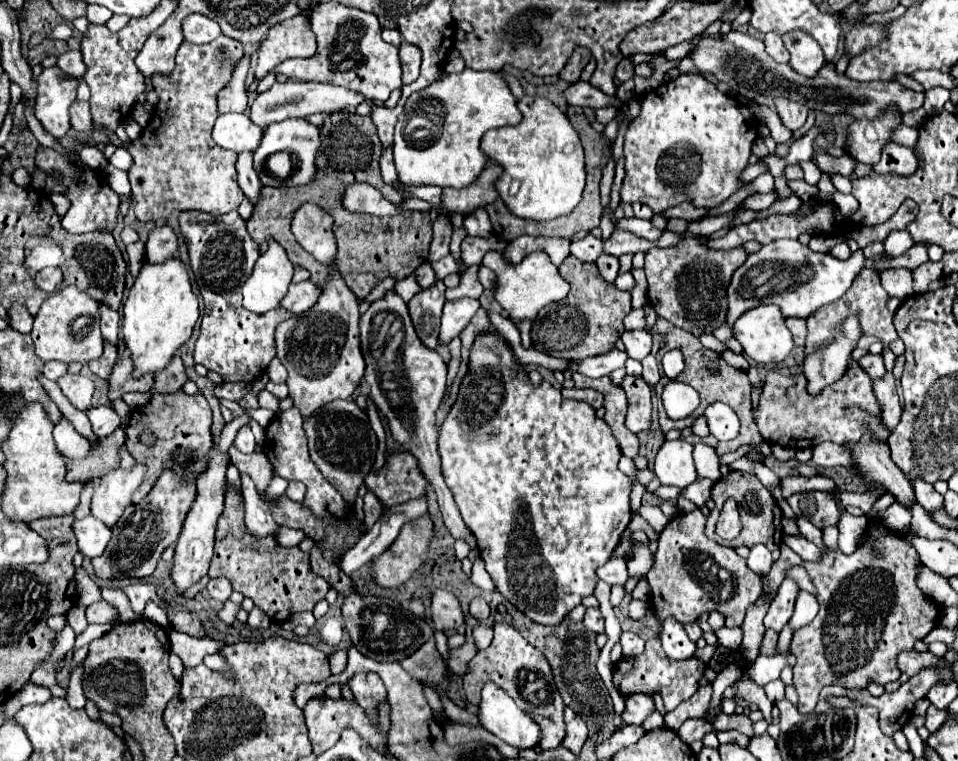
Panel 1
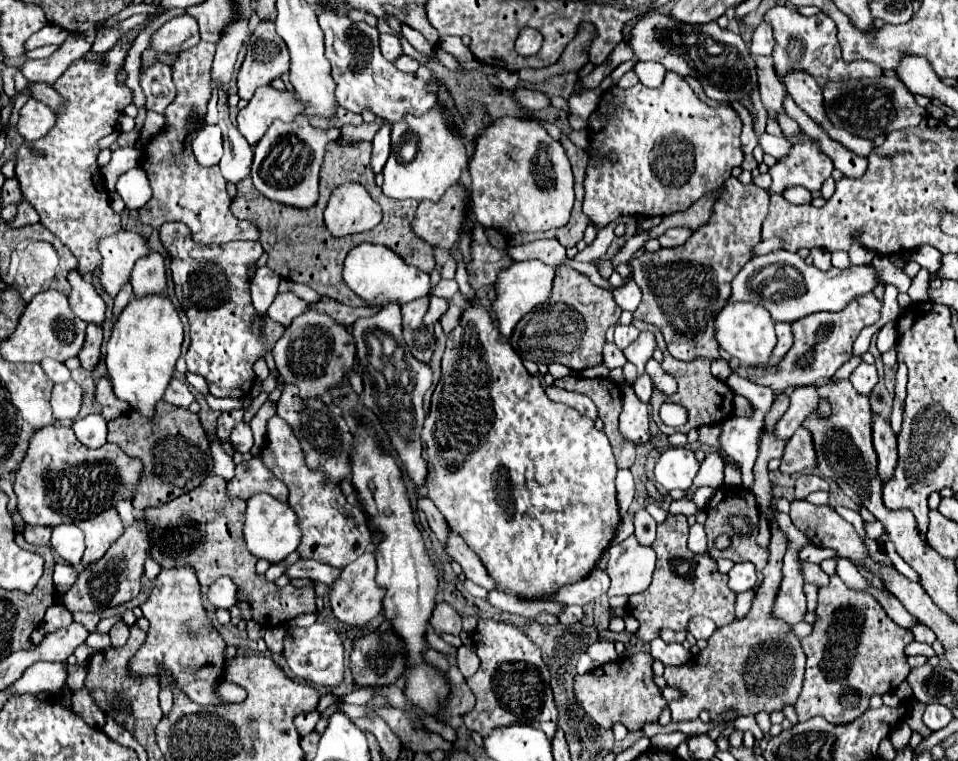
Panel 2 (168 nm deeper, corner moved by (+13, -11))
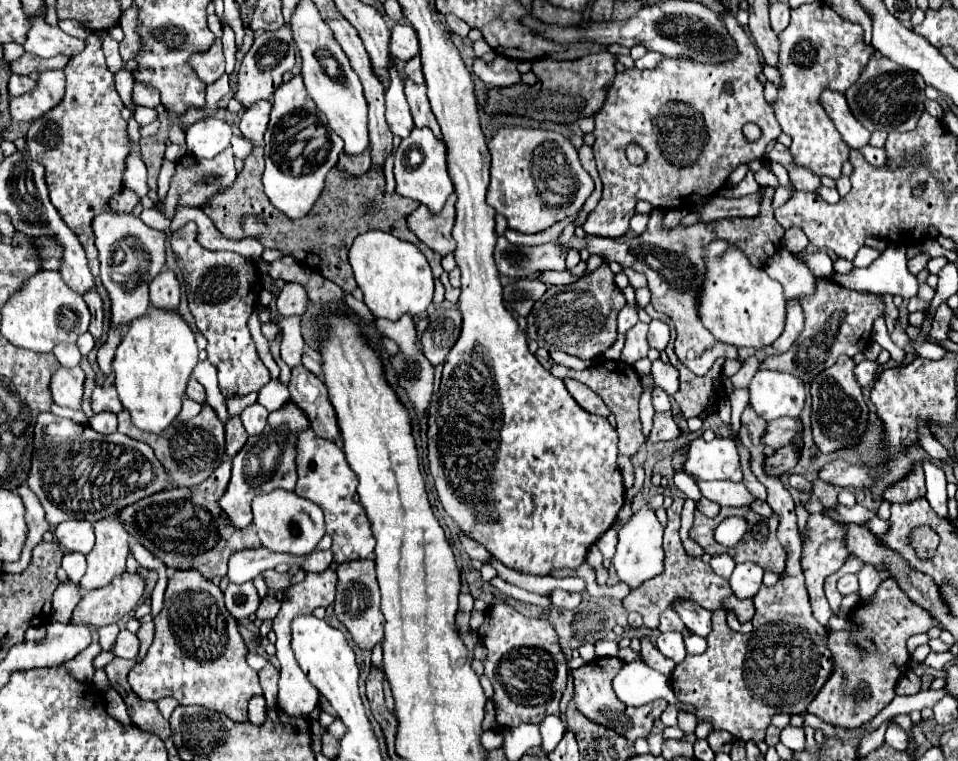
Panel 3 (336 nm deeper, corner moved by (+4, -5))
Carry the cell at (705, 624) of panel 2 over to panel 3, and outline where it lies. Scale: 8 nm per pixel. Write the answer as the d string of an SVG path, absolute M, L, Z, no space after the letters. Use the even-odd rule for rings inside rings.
M680 600L680 602L674 602L670 608L680 616L680 620L684 622L684 626L686 626L692 634L708 636L708 630L712 630L710 610L702 608L700 604L688 602L688 600Z

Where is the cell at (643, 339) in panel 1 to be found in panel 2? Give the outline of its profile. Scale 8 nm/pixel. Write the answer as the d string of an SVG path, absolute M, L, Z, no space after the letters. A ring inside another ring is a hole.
M641 332L639 338L623 350L625 358L637 366L638 377L643 374L645 362L651 358L651 354L653 354L655 348L657 348L657 346L655 346L653 334L651 334L651 332Z

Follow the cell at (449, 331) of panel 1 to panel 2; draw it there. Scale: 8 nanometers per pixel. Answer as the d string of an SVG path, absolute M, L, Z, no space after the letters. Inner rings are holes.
M431 296L431 304L429 304L429 310L427 310L427 314L425 314L423 317L423 325L433 326L433 324L441 322L441 318L443 318L443 314L445 314L447 310L449 310L449 300Z

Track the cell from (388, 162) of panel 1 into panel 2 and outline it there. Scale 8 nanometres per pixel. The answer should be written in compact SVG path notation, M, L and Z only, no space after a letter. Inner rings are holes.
M385 124L373 138L373 154L371 154L371 170L373 174L379 174L383 170L383 164L389 158L389 144L391 144L391 124Z

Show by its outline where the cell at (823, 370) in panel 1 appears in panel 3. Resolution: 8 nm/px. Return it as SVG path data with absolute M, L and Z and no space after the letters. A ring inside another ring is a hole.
M778 418L768 422L768 428L762 436L762 444L772 446L776 450L788 446L790 438L796 434L796 426L800 426L800 422L796 422L794 418Z

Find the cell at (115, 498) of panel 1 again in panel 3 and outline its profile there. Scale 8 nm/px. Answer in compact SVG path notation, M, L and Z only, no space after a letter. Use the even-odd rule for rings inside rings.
M104 518L96 524L96 544L90 550L88 570L80 580L84 590L96 590L108 586L114 578L126 572L128 558L128 532L116 522L116 518Z

